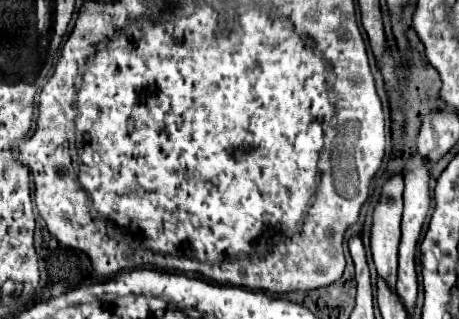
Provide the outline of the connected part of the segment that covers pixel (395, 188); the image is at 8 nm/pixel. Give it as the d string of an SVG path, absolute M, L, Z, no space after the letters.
M392 176L384 188L382 198L374 210L372 224L372 258L378 270L378 276L390 286L396 288L396 268L398 268L398 242L400 242L400 218L402 218L402 176Z

